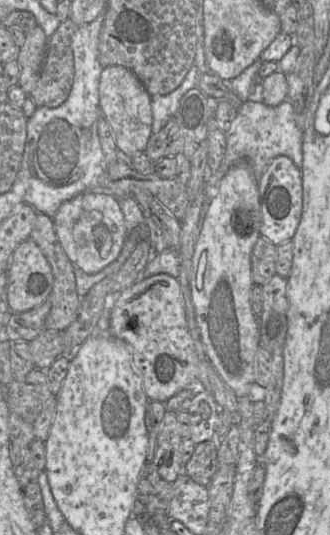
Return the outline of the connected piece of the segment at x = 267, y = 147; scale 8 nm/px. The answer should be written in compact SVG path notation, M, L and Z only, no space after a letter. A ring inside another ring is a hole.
M247 100L237 109L237 115L225 133L226 151L219 169L210 172L204 189L204 202L198 220L199 234L212 199L219 190L222 178L237 163L246 163L256 179L263 174L268 164L277 156L285 155L300 168L303 165L303 130L298 127L295 111L290 100L271 107L261 102Z

